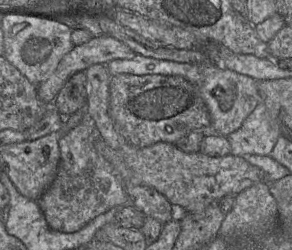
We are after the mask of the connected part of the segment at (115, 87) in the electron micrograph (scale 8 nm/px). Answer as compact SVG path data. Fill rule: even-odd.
M118 74L111 77L109 91L109 114L116 130L134 147L144 148L158 142L175 144L191 131L210 131L210 116L203 99L197 88L182 76Z

